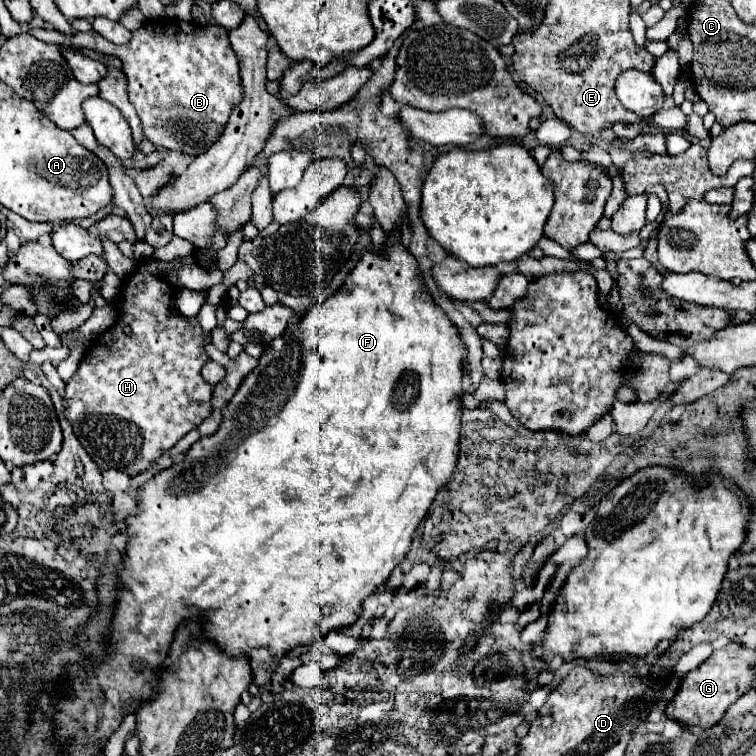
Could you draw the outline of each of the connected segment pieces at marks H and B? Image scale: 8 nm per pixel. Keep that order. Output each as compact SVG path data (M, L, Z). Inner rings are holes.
M196 255L178 257L168 263L154 257L140 261L134 273L122 283L116 325L92 341L92 347L82 357L76 373L66 381L64 415L70 421L74 435L100 469L118 469L134 477L156 463L188 431L198 427L210 415L212 385L206 383L200 373L204 363L210 361L204 349L208 339L196 317L188 319L178 313L174 301L176 287L166 279L168 271L186 263L196 263ZM124 325L132 327L134 337L128 337L122 331Z
M170 21L146 23L132 33L130 43L116 49L116 57L122 61L128 99L142 121L144 137L160 149L176 149L194 157L204 153L216 143L224 131L228 115L242 99L238 59L230 47L228 31L224 27L204 25L196 29L192 23L180 21L178 29Z

